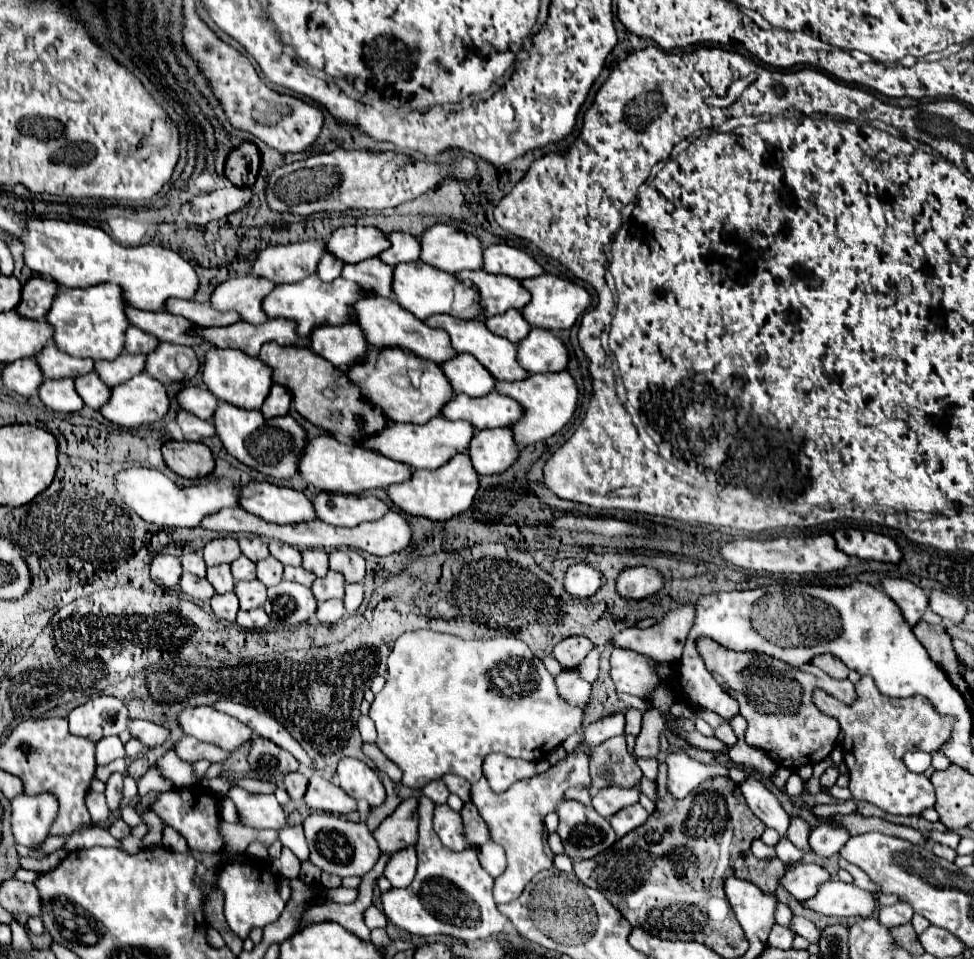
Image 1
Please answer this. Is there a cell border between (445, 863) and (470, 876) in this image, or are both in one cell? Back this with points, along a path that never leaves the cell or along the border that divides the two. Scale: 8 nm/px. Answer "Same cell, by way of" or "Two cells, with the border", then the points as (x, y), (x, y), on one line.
Same cell, by way of (457, 879)

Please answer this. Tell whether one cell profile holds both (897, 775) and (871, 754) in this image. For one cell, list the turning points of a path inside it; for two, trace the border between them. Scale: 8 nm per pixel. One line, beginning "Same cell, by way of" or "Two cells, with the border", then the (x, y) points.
Same cell, by way of (889, 760)

